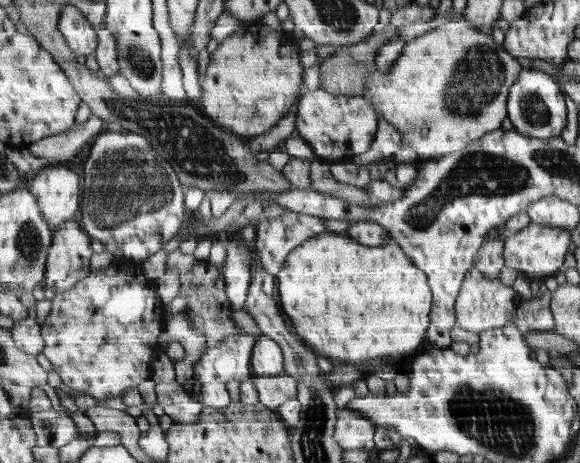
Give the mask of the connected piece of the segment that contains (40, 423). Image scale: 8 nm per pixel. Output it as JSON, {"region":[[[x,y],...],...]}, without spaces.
{"region":[[[56,409],[29,414],[37,433],[38,446],[64,447],[73,439],[80,437],[74,419]]]}

